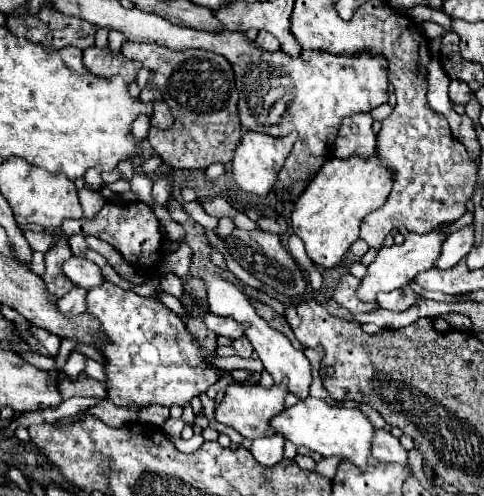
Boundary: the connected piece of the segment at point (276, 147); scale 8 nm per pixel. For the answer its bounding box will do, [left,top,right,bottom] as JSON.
[233,131,297,197]

